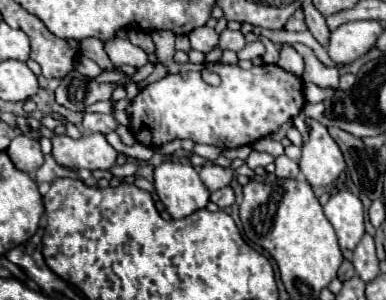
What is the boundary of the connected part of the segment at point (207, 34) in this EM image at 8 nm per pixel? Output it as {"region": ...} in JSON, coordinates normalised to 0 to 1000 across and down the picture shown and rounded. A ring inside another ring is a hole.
{"region":[[[534,83],[528,90],[513,90],[487,123],[492,123],[497,163],[513,163],[523,177],[539,177],[539,170],[549,170],[565,150],[565,110],[554,97],[534,90]]]}

